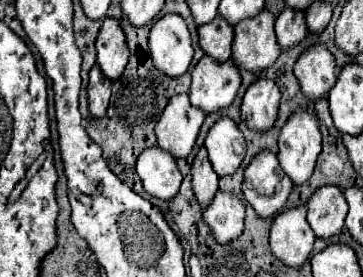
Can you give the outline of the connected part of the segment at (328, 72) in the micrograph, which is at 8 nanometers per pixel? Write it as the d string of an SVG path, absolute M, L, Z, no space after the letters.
M314 44L308 50L304 50L294 64L294 76L298 78L302 92L310 100L316 100L328 94L328 90L332 88L332 82L336 82L334 70L336 70L334 56L322 44Z

